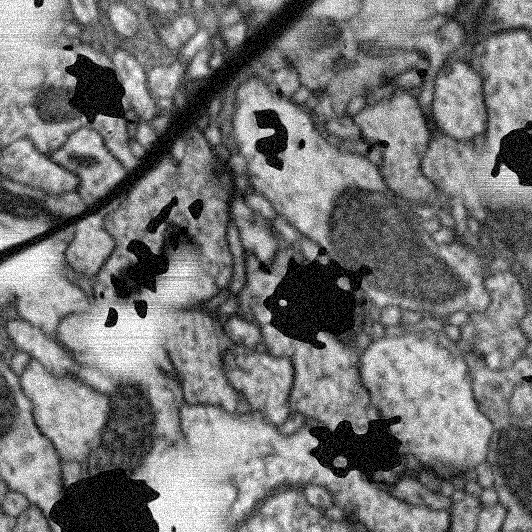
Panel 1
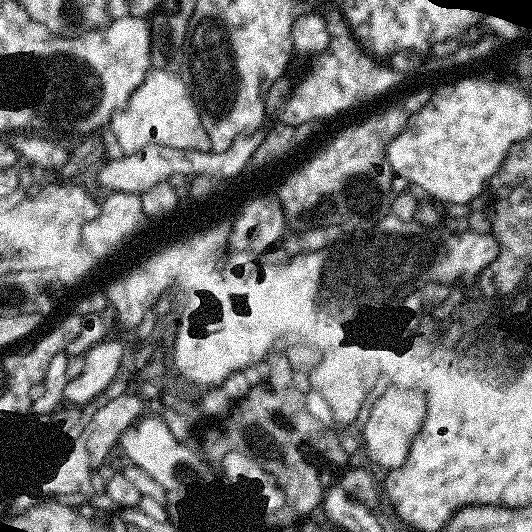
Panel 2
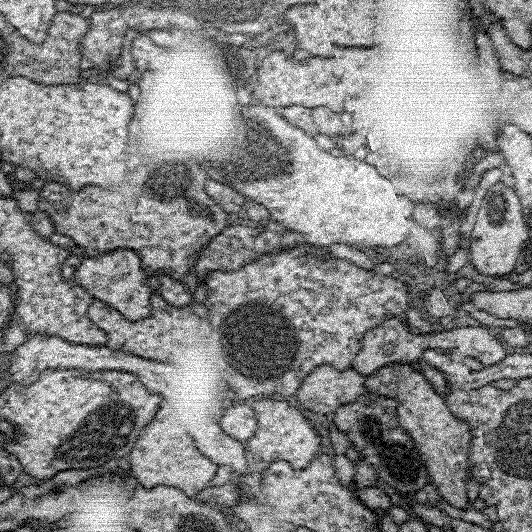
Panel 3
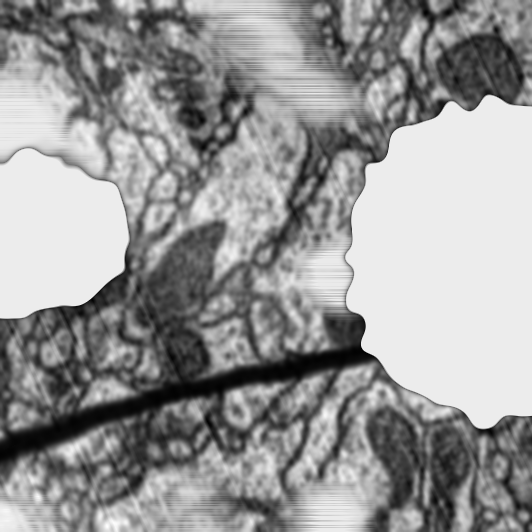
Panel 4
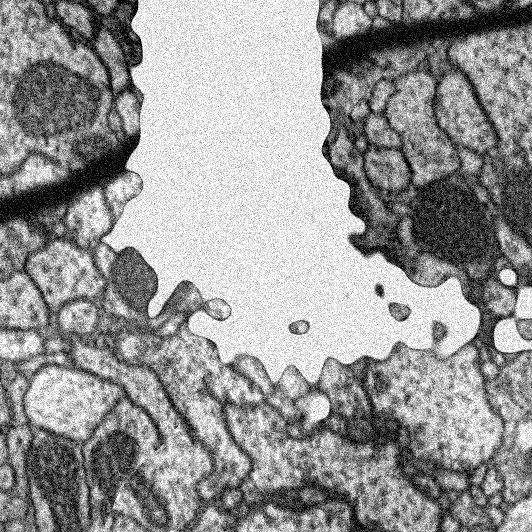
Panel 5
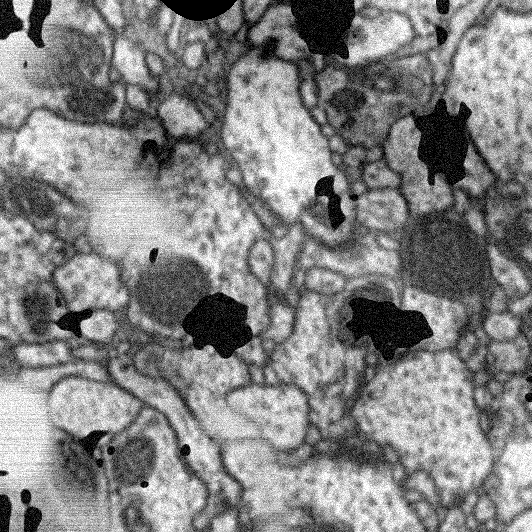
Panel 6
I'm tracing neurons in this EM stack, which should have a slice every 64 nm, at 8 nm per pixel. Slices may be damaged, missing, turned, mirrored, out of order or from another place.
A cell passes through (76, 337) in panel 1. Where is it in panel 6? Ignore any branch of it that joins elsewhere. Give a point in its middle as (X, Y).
(98, 327)

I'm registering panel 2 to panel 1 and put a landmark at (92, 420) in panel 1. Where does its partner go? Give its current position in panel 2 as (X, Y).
(183, 119)

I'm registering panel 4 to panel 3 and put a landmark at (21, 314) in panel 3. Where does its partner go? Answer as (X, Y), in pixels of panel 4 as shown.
(264, 498)

